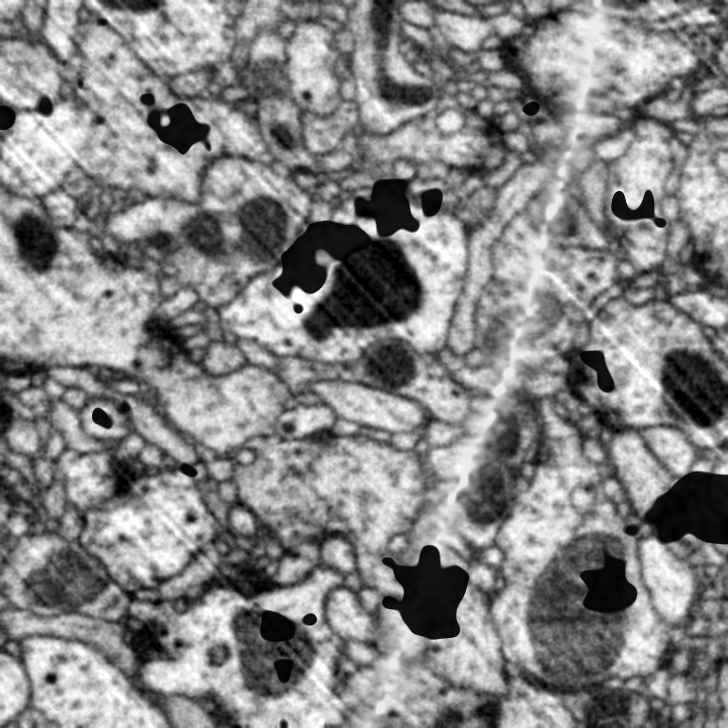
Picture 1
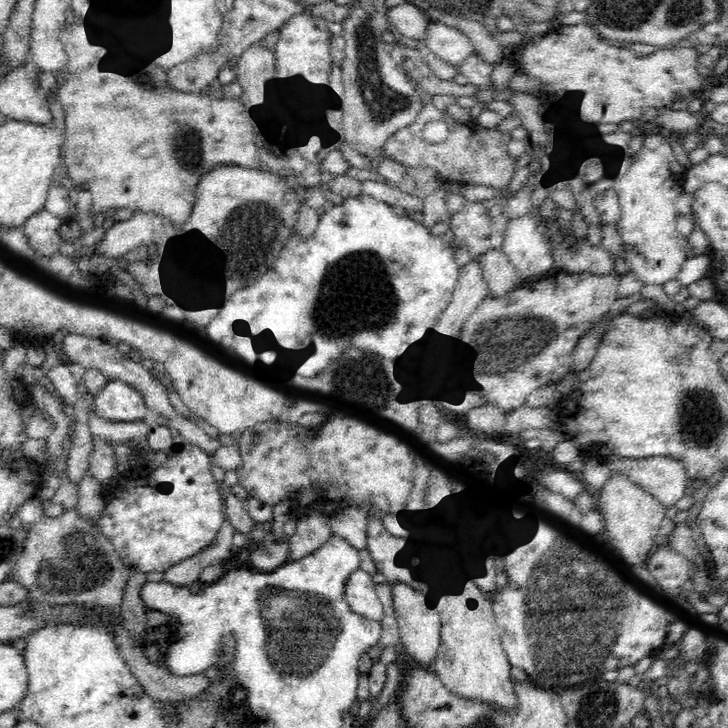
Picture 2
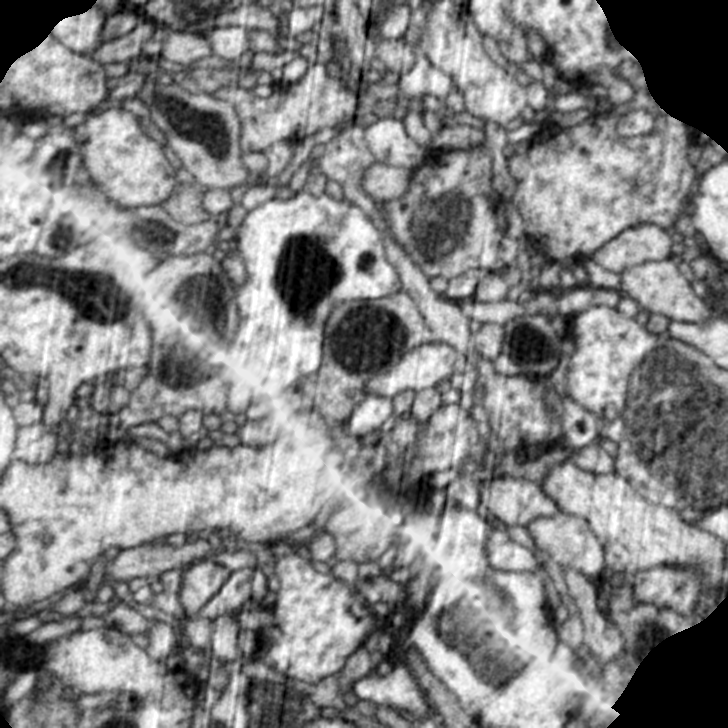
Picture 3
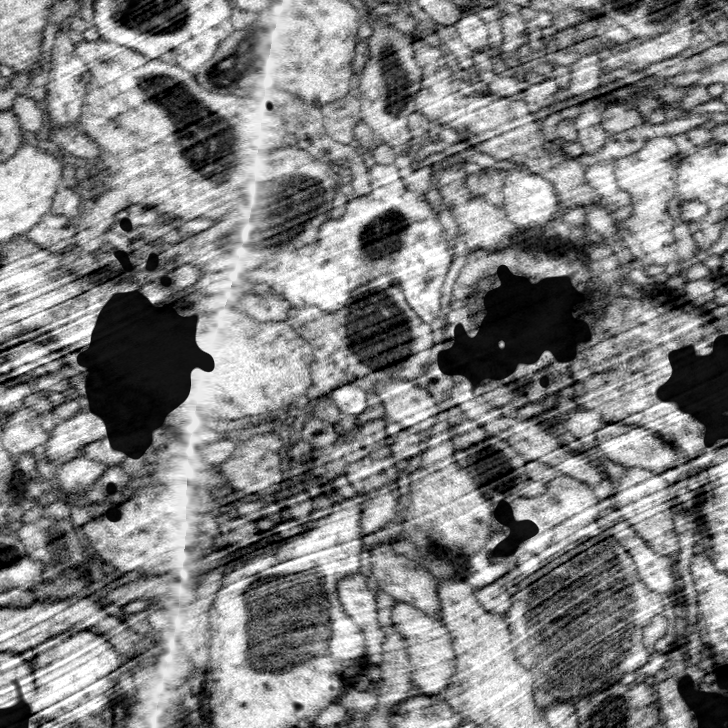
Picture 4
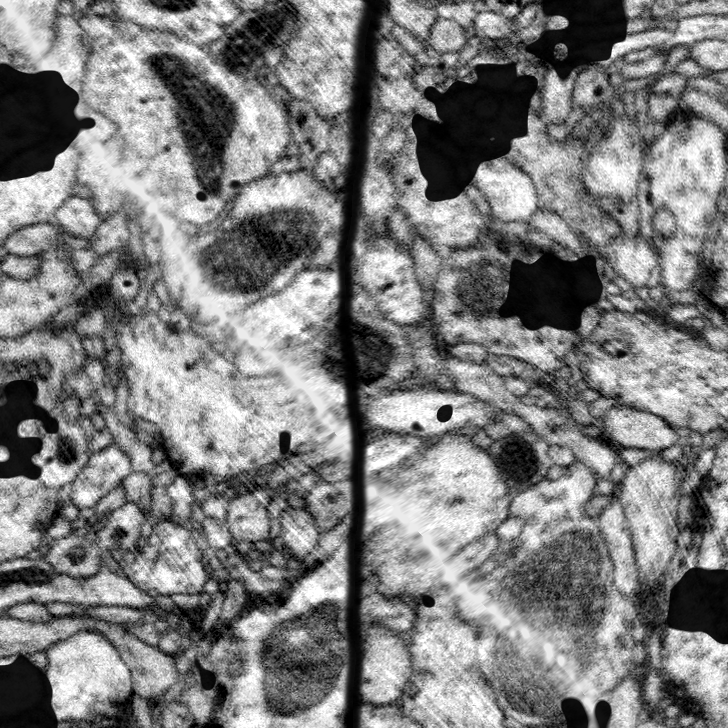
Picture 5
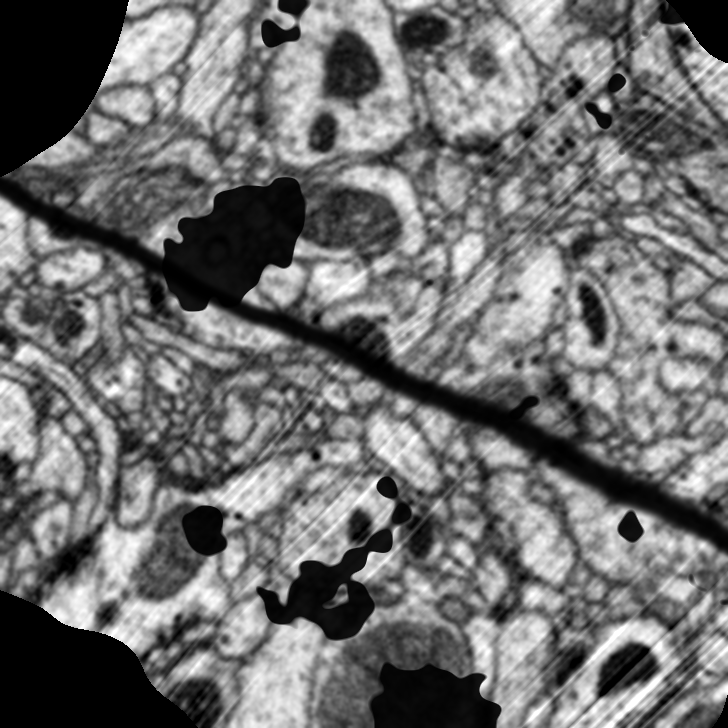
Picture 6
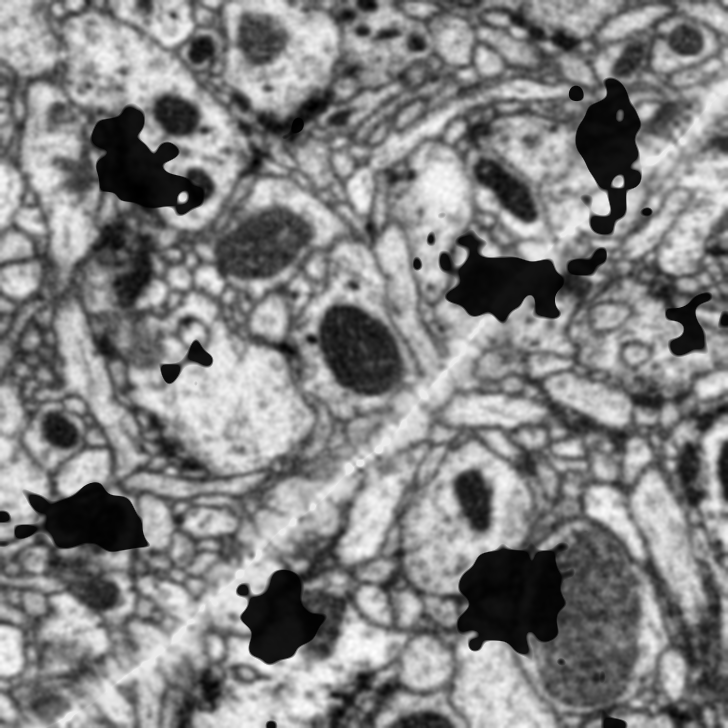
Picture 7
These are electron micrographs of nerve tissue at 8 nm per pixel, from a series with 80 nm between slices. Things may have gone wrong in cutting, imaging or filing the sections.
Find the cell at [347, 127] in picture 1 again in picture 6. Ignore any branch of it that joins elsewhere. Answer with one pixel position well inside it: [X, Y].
[454, 181]

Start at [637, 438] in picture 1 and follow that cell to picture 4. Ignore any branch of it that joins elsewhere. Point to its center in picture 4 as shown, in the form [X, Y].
[642, 495]

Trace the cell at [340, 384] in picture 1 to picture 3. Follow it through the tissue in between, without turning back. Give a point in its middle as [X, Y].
[429, 364]

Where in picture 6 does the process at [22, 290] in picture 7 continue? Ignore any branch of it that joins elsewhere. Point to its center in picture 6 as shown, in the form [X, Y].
[104, 131]

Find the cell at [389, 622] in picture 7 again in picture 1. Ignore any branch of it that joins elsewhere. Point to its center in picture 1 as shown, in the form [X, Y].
[348, 621]

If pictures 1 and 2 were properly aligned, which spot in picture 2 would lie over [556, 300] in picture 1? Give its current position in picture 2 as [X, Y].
[556, 327]

